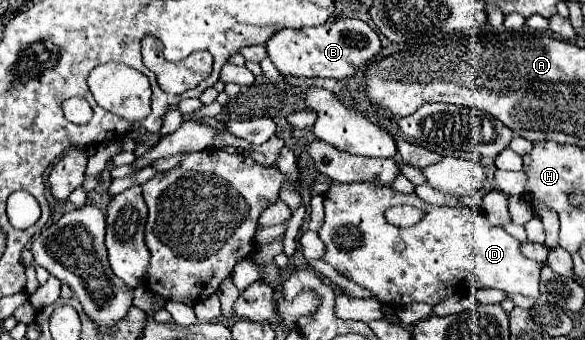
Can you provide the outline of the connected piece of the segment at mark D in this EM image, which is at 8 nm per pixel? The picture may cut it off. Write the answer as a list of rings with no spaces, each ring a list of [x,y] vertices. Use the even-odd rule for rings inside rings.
[[[351,182],[351,184],[331,184],[325,194],[325,222],[319,230],[319,238],[325,242],[323,260],[331,264],[341,276],[367,288],[381,304],[391,304],[393,308],[407,306],[413,302],[425,302],[435,306],[441,298],[451,294],[467,294],[471,288],[497,288],[505,294],[539,296],[539,268],[541,264],[529,260],[521,254],[517,240],[507,234],[501,226],[491,226],[489,220],[475,208],[449,208],[433,206],[421,200],[417,194],[403,194],[391,186],[379,186],[375,182]],[[409,204],[425,212],[425,216],[409,228],[393,226],[385,220],[385,212],[391,206]]]

